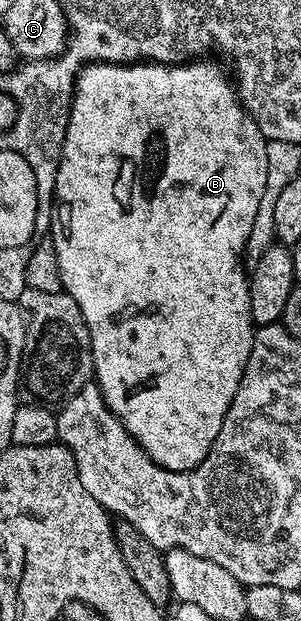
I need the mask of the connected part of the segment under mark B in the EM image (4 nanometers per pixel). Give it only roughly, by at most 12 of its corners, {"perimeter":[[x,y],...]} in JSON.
{"perimeter":[[205,60],[82,67],[48,235],[105,404],[207,458],[267,141]]}

